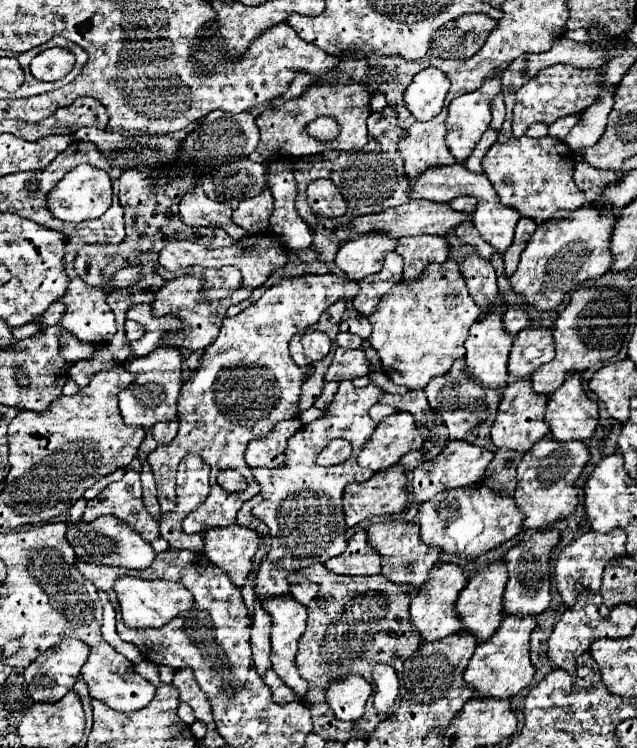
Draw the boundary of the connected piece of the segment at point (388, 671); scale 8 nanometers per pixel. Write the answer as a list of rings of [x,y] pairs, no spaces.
[[[375,665],[373,669],[373,683],[375,683],[375,699],[373,705],[379,713],[391,713],[391,707],[395,705],[397,693],[399,693],[399,681],[389,665]]]

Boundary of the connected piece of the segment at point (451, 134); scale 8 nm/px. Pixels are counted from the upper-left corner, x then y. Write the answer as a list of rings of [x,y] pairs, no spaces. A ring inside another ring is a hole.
[[[501,73],[483,83],[481,89],[461,95],[461,99],[451,101],[447,117],[447,147],[463,163],[473,153],[477,141],[491,123],[489,103],[501,91]]]

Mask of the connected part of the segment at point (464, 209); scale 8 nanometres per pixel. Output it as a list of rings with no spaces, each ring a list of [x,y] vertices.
[[[457,197],[449,203],[455,211],[461,211],[461,213],[467,213],[467,215],[473,215],[475,213],[475,207],[477,207],[477,201],[473,197]]]

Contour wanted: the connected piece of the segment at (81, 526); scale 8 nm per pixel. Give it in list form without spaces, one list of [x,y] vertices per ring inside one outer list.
[[[99,517],[95,521],[77,521],[67,527],[67,541],[75,549],[77,559],[85,563],[95,565],[115,565],[115,567],[127,567],[127,569],[147,569],[153,559],[155,551],[149,543],[129,527],[129,523],[113,517]]]

